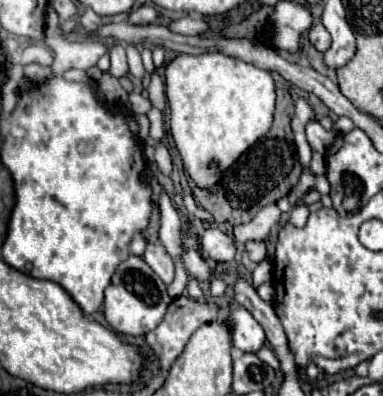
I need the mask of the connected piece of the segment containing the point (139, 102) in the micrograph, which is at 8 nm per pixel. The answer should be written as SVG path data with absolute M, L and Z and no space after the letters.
M131 94L131 96L129 96L129 108L131 108L133 112L137 112L137 114L147 114L147 112L153 108L153 104L151 104L151 100L145 98L145 96Z

